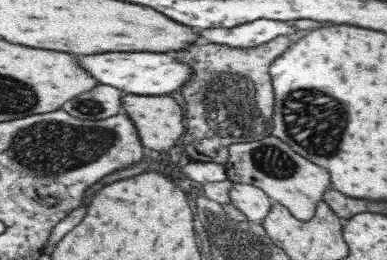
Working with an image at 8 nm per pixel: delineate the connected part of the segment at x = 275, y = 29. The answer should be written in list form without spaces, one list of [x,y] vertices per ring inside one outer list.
[[[264,18],[233,28],[202,30],[203,32],[199,32],[199,34],[203,38],[207,38],[203,42],[213,42],[239,48],[259,46],[273,38],[277,38],[277,36],[289,36],[289,34],[296,31],[290,21],[283,22]]]

